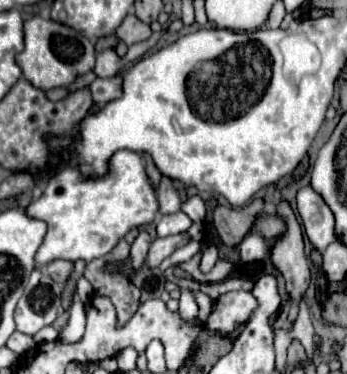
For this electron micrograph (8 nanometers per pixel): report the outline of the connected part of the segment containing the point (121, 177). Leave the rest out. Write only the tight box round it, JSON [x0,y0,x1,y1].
[25,150,157,268]

